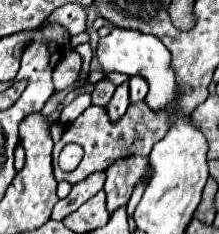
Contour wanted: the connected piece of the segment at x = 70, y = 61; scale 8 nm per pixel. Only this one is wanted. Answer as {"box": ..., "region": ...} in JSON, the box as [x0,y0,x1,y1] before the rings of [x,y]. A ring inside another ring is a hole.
{"box":[54,51,82,92],"region":[[[68,51],[58,63],[58,67],[54,69],[55,92],[64,91],[66,87],[70,87],[78,79],[80,67],[82,67],[82,57],[76,51]]]}

